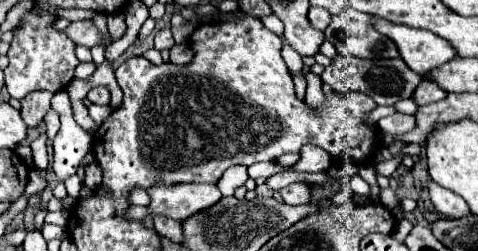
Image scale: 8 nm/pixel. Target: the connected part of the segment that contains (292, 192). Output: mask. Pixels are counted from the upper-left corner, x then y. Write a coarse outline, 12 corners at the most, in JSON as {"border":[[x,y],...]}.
{"border":[[289,184],[281,190],[285,204],[309,202],[307,184]]}

